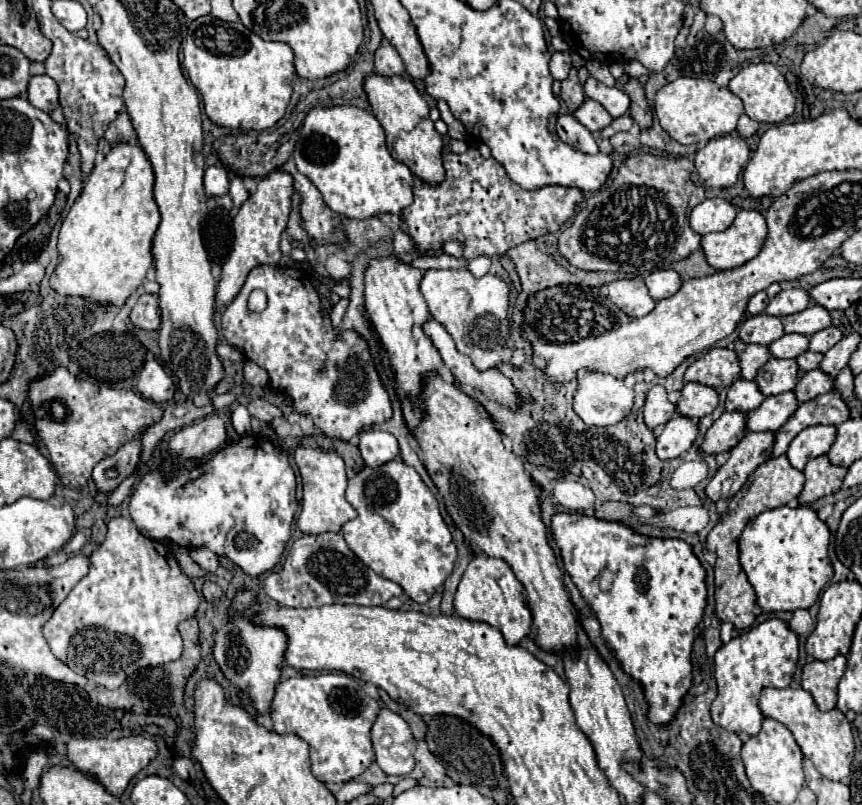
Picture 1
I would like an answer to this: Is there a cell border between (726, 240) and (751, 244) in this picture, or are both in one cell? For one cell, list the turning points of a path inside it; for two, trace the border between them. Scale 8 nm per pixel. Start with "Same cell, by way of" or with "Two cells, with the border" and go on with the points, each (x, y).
Same cell, by way of (740, 245)

